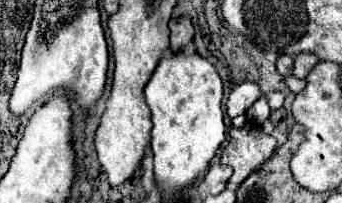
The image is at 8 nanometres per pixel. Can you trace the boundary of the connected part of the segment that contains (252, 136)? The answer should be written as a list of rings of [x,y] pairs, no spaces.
[[[245,124],[241,130],[231,128],[231,140],[221,152],[221,164],[227,164],[233,168],[231,184],[239,186],[257,166],[261,166],[277,146],[275,138],[261,132],[259,126]]]

